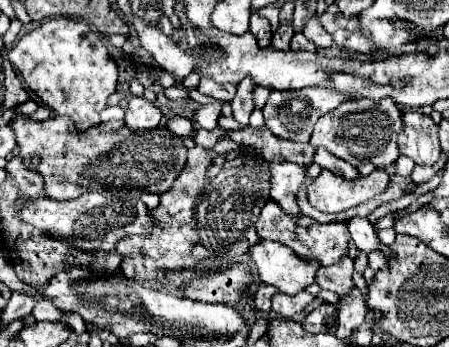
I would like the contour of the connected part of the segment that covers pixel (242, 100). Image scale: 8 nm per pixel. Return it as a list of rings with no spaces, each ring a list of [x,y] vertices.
[[[243,79],[243,81],[239,83],[239,87],[237,87],[235,99],[231,101],[233,117],[235,117],[243,127],[249,125],[249,117],[251,117],[251,113],[253,113],[253,109],[255,109],[253,91],[255,91],[253,79]]]

